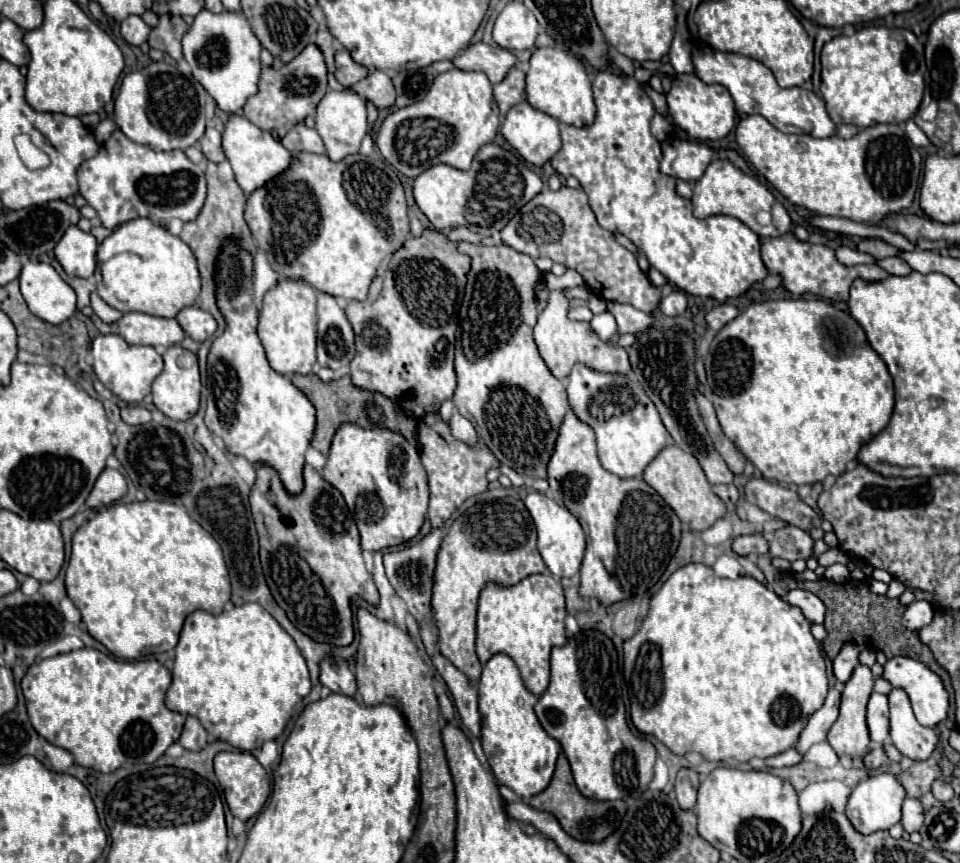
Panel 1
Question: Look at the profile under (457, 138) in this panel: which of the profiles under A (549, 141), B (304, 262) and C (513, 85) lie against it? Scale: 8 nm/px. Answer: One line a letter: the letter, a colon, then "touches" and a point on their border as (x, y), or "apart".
A: touches (499, 126)
B: touches (386, 161)
C: touches (496, 102)

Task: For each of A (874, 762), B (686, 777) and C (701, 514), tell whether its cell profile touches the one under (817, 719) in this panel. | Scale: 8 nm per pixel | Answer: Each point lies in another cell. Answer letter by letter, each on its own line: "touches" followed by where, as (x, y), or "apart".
A: apart
B: apart
C: apart

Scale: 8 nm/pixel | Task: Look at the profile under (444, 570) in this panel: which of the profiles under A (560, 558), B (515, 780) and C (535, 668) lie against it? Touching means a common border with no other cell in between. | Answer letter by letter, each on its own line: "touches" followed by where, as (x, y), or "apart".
A: touches (536, 534)
B: touches (480, 675)
C: touches (477, 603)

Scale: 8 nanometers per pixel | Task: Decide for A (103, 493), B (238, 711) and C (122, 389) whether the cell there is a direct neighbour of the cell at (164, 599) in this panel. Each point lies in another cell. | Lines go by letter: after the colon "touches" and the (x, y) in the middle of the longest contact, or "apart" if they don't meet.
A: touches (107, 505)
B: touches (189, 614)
C: apart

